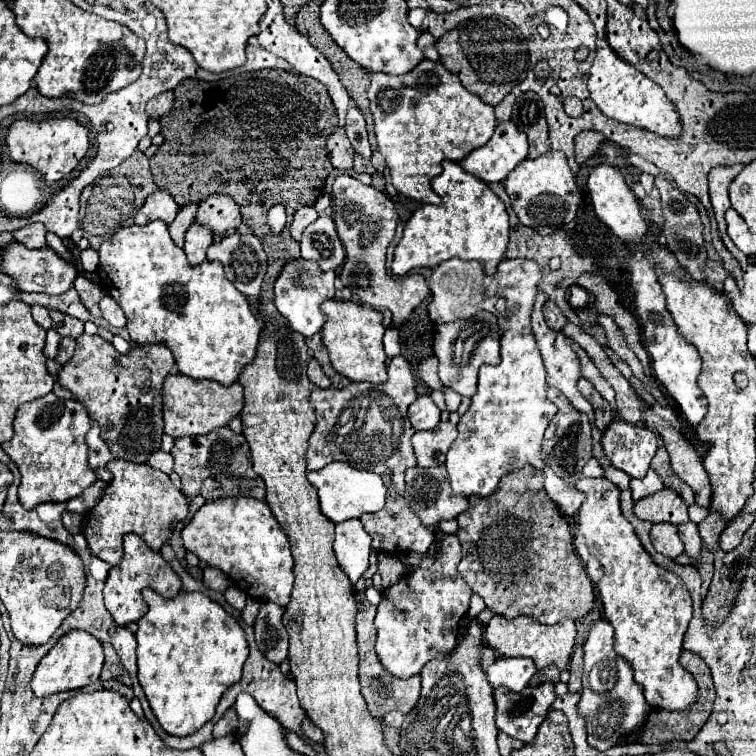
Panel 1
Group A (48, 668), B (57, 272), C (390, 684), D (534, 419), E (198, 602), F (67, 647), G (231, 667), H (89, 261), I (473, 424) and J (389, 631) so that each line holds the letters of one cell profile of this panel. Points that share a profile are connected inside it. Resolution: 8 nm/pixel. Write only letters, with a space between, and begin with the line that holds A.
A F
B
C
D I
E G
H
J

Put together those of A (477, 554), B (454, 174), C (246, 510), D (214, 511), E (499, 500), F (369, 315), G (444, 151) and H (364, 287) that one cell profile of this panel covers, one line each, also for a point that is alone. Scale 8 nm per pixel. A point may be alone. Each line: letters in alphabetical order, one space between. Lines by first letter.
A E
B
C D
F
G
H

